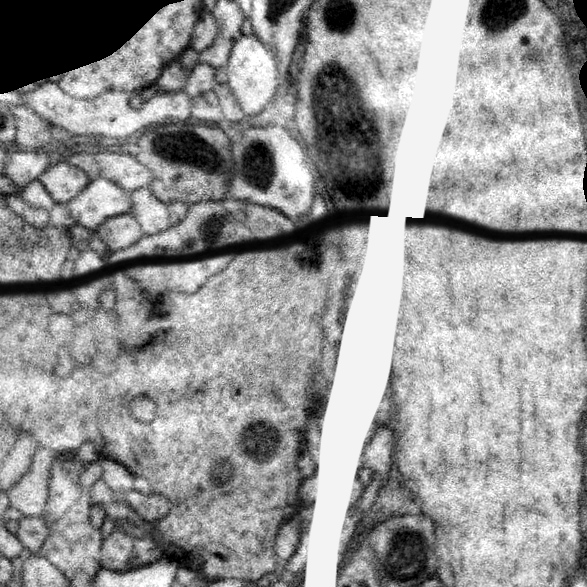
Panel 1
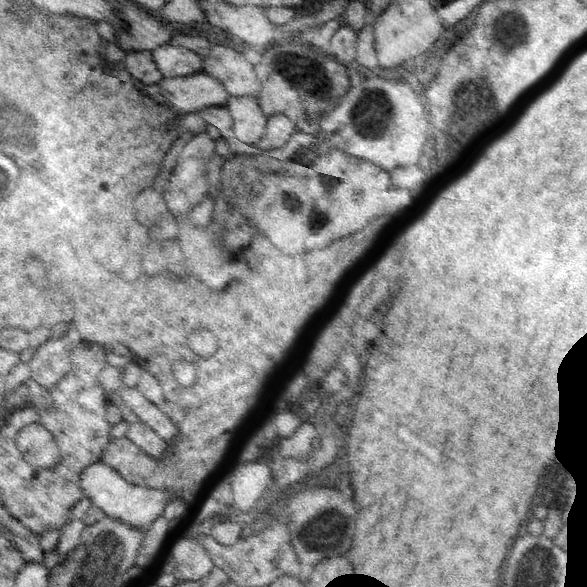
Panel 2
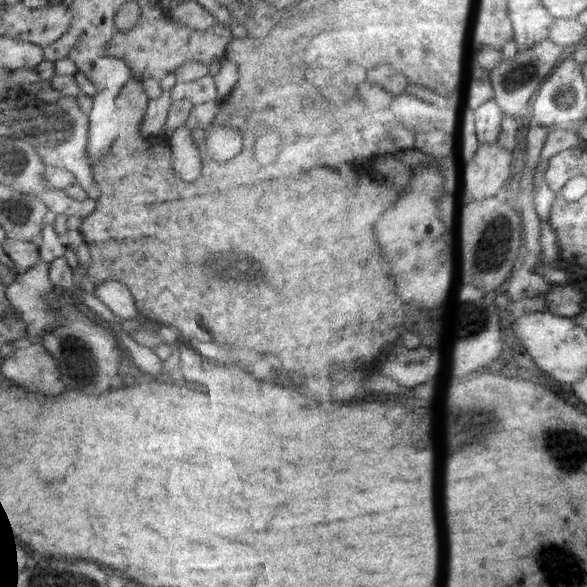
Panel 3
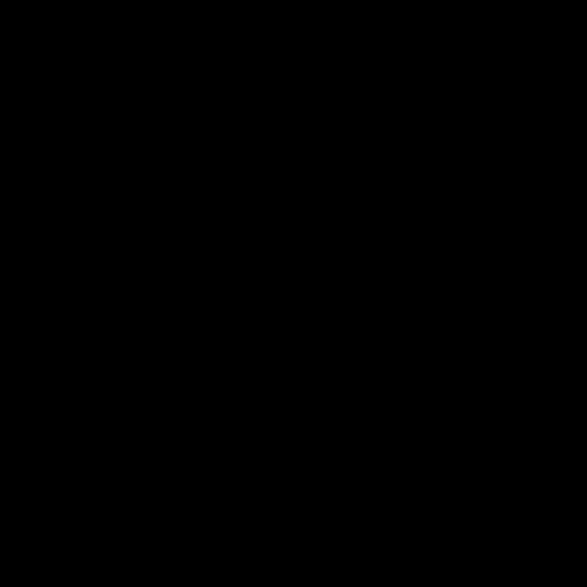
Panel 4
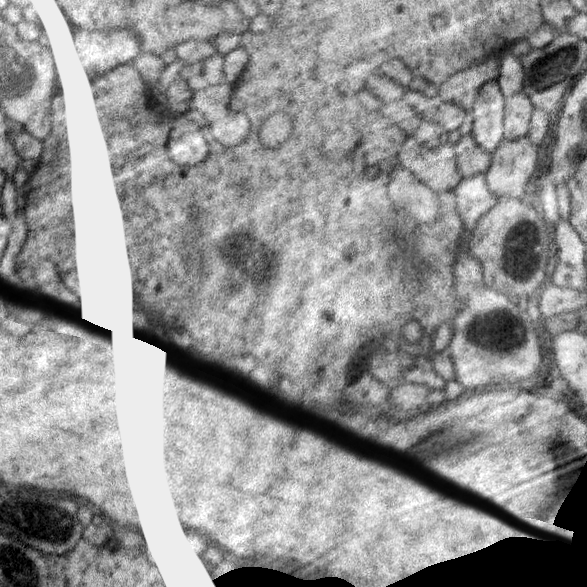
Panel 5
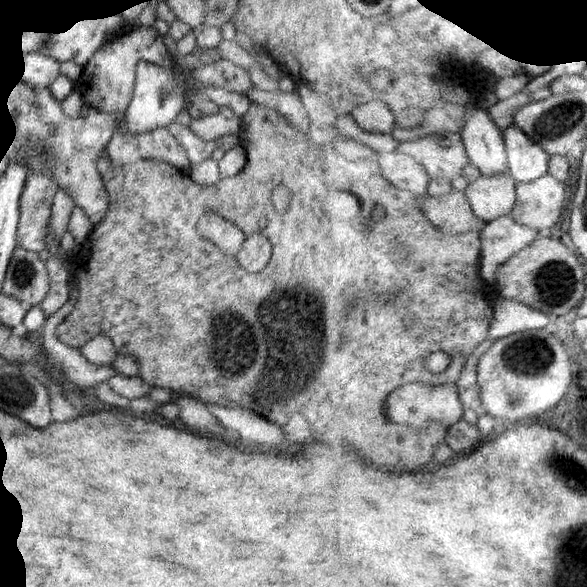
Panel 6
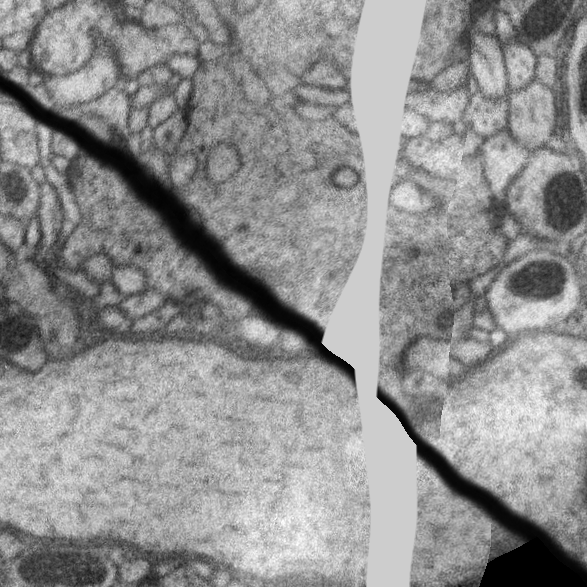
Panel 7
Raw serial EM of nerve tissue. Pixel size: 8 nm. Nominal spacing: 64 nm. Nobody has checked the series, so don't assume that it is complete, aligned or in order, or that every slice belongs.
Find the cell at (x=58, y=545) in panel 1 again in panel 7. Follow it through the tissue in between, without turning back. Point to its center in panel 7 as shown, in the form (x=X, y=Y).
(x=66, y=39)

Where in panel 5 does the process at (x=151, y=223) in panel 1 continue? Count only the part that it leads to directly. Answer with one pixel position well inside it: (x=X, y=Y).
(x=473, y=199)

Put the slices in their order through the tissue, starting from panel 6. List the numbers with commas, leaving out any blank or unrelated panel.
6, 7, 5, 3, 2, 1

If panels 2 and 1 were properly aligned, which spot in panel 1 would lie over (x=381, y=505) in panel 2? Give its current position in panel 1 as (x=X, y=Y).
(x=449, y=516)

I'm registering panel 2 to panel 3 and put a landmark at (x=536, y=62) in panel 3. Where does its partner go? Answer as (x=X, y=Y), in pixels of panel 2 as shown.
(x=111, y=2)

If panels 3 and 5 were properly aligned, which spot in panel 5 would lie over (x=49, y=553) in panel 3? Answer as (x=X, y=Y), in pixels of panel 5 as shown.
(x=21, y=480)

